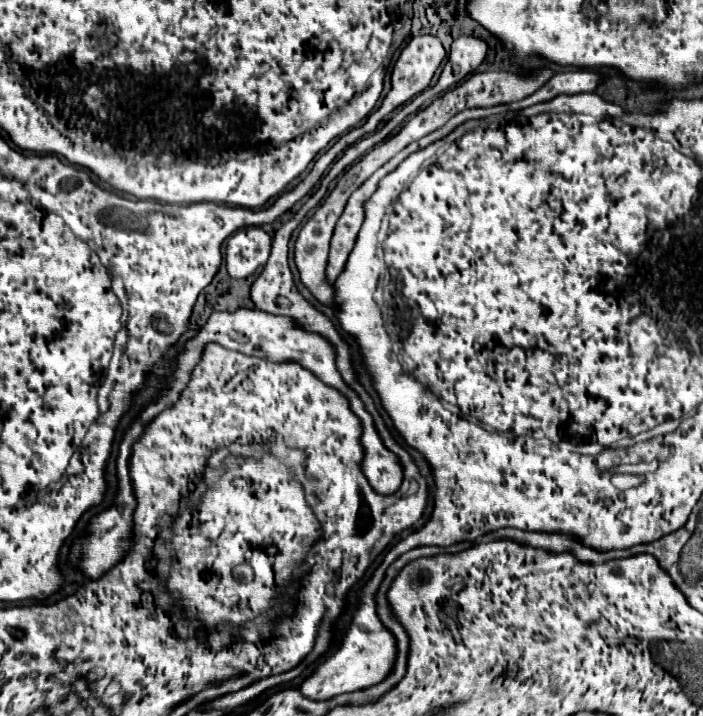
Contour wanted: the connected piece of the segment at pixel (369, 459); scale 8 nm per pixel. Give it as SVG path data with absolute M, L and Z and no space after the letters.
M354 396L350 408L362 422L362 436L360 436L360 444L364 448L364 458L360 464L362 474L366 476L366 480L374 488L374 492L390 496L402 484L400 462L392 452L388 452L384 448L384 444L372 424L372 416L364 410L364 404L358 396Z

